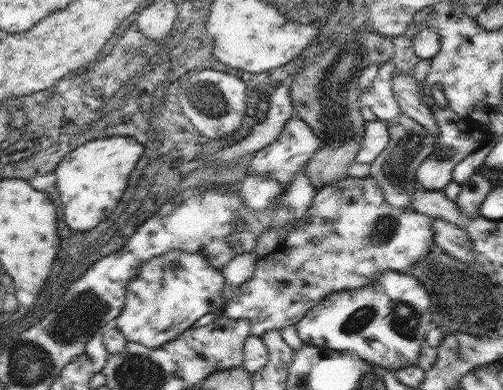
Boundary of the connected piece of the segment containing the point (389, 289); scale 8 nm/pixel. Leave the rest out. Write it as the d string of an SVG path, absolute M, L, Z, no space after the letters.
M387 270L365 287L330 293L296 323L296 330L303 344L353 352L368 363L395 372L419 362L425 333L432 326L431 306L431 296L416 277Z

